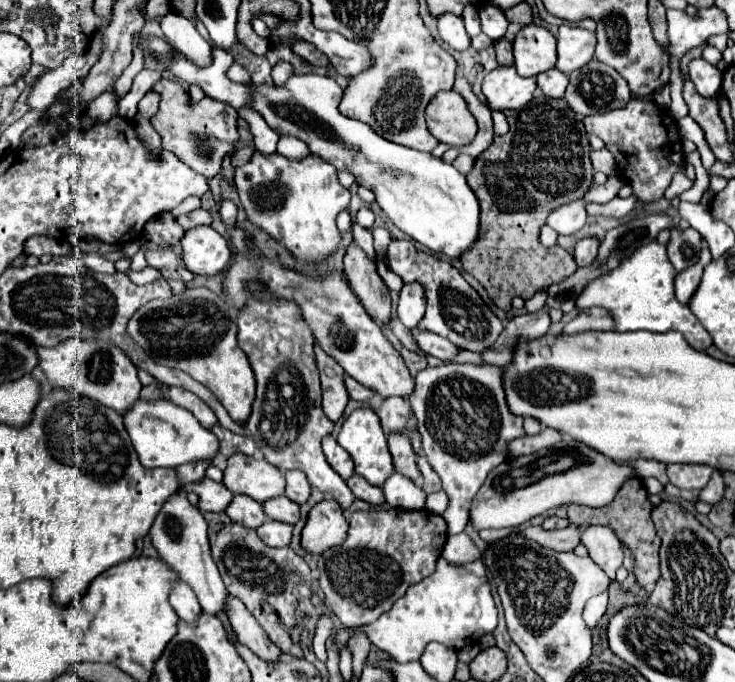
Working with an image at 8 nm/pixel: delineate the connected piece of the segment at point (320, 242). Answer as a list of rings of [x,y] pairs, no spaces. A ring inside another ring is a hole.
[[[255,152],[245,166],[235,168],[235,186],[253,224],[281,240],[295,258],[323,260],[335,252],[339,230],[335,216],[349,206],[349,190],[337,180],[335,166],[309,154],[301,160],[285,156],[261,156]]]

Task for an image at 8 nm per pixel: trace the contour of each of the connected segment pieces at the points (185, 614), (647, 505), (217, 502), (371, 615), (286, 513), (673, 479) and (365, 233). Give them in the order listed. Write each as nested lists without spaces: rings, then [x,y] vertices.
[[[179,580],[179,584],[173,588],[173,592],[169,596],[169,602],[183,622],[189,622],[189,624],[197,622],[197,618],[201,614],[201,606],[199,606],[193,590],[185,582]]]
[[[631,478],[629,482],[623,484],[623,488],[617,492],[615,500],[603,508],[597,510],[581,510],[581,506],[571,504],[569,506],[569,522],[577,524],[577,526],[589,526],[589,524],[607,524],[613,528],[613,532],[617,534],[617,538],[631,548],[633,552],[633,576],[637,580],[637,584],[641,588],[649,588],[651,584],[655,584],[659,580],[659,546],[661,546],[661,538],[655,532],[651,518],[651,502],[647,500],[647,490],[643,486],[643,480],[639,478]]]
[[[209,478],[187,484],[183,490],[195,492],[199,496],[201,512],[223,512],[229,506],[229,502],[233,500],[233,492],[229,492],[221,482],[213,482]]]
[[[371,510],[371,512],[353,512],[349,518],[349,532],[343,544],[327,550],[319,558],[321,586],[325,594],[325,604],[339,618],[343,626],[363,626],[377,620],[387,612],[393,602],[397,602],[411,584],[417,584],[425,576],[435,572],[435,562],[441,556],[443,544],[447,540],[447,522],[441,516],[427,510]]]
[[[277,496],[267,502],[263,502],[265,514],[271,520],[277,522],[287,522],[287,524],[297,524],[299,522],[299,504],[291,502],[287,496]]]
[[[669,464],[667,466],[669,482],[683,488],[683,490],[705,488],[711,474],[713,474],[713,468],[711,466],[701,466],[701,464]]]
[[[357,222],[353,224],[353,240],[365,250],[365,254],[369,256],[369,260],[375,262],[375,250],[373,250],[373,236],[369,230],[361,228]]]

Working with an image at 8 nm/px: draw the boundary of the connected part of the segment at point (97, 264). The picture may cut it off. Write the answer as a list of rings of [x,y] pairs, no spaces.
[[[83,254],[83,256],[81,256],[81,262],[83,262],[87,268],[91,266],[91,270],[97,270],[97,272],[105,272],[105,274],[117,272],[115,266],[113,266],[113,262],[101,258],[99,254]]]

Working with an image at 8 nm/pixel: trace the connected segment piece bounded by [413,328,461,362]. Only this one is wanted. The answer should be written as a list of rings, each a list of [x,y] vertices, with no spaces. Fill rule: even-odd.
[[[413,328],[413,338],[415,338],[415,342],[419,344],[419,348],[421,348],[425,354],[435,356],[435,358],[439,358],[439,360],[443,360],[443,362],[453,360],[453,358],[461,352],[459,346],[451,344],[447,338],[441,338],[441,336],[431,334],[431,332],[423,332],[423,330]]]

